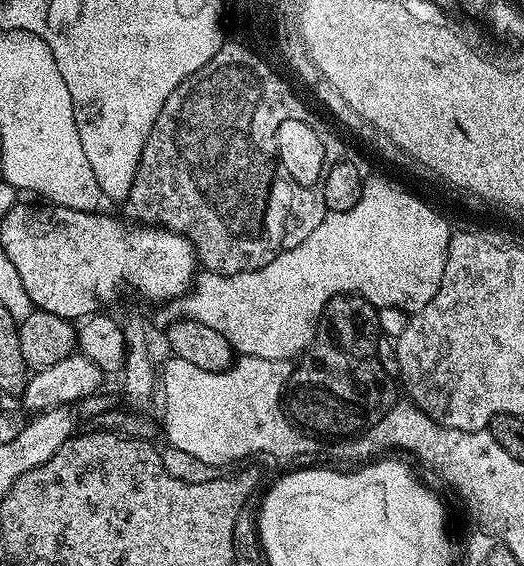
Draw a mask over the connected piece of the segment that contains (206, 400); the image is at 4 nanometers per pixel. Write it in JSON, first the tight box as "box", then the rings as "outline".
{"box":[159,355,306,466],"outline":[[[238,355],[222,372],[212,372],[199,370],[199,366],[191,366],[191,362],[183,362],[178,356],[169,358],[165,369],[161,368],[159,372],[160,387],[165,387],[163,436],[169,439],[166,440],[168,447],[187,450],[187,454],[199,458],[199,462],[218,466],[241,460],[244,456],[257,456],[260,452],[269,456],[293,456],[303,451],[306,433],[294,427],[288,419],[281,420],[283,393],[294,367],[293,360]]]}

